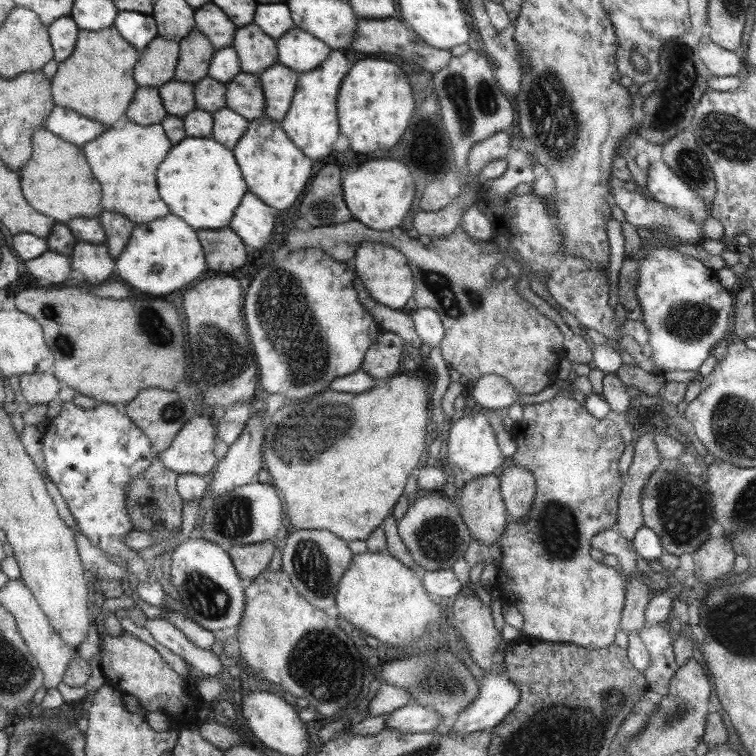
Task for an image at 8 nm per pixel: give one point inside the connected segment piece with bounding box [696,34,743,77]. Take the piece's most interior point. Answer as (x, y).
(718, 61)

